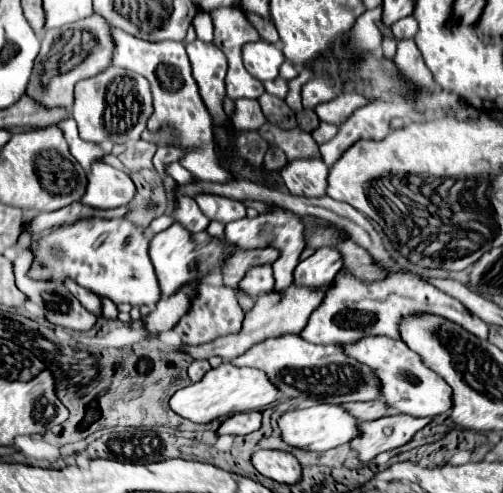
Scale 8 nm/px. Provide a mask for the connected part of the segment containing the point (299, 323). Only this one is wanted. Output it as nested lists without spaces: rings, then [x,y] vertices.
[[[291,285],[289,289],[283,289],[283,291],[271,291],[263,297],[259,297],[255,307],[249,313],[245,313],[241,333],[225,335],[225,337],[219,337],[217,341],[211,341],[211,343],[205,343],[199,347],[183,347],[183,349],[193,357],[209,359],[211,355],[219,355],[223,359],[233,359],[233,357],[245,353],[249,347],[257,345],[257,341],[263,341],[265,337],[277,337],[281,333],[301,333],[301,329],[307,325],[309,315],[313,313],[313,309],[317,309],[317,305],[323,301],[323,297],[325,297],[325,289],[313,291],[313,289],[301,289],[295,285]]]

